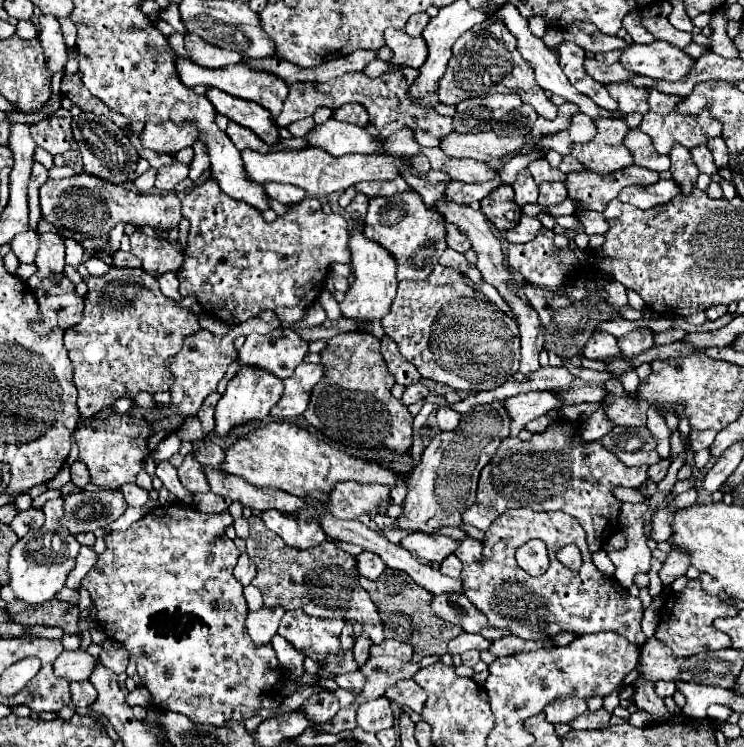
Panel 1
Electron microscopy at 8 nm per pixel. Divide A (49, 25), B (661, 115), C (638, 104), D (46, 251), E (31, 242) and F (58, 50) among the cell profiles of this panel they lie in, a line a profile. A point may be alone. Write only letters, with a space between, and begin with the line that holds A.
A F
B
C
D
E

